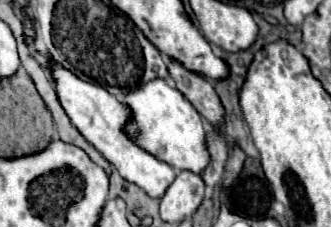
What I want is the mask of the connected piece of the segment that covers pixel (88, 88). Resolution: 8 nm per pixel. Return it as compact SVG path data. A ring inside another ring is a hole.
M48 56L50 62L50 80L56 86L56 94L58 100L66 112L66 116L72 120L72 124L78 128L78 132L120 172L120 176L136 186L140 186L148 196L152 198L160 198L162 192L166 192L166 188L172 184L176 172L162 160L154 158L152 154L148 154L146 150L138 148L124 132L124 124L130 118L130 110L116 100L110 92L106 92L106 88L102 88L100 84L90 84L80 80L74 72L66 70L64 66L60 66L58 62L52 60L52 56Z

